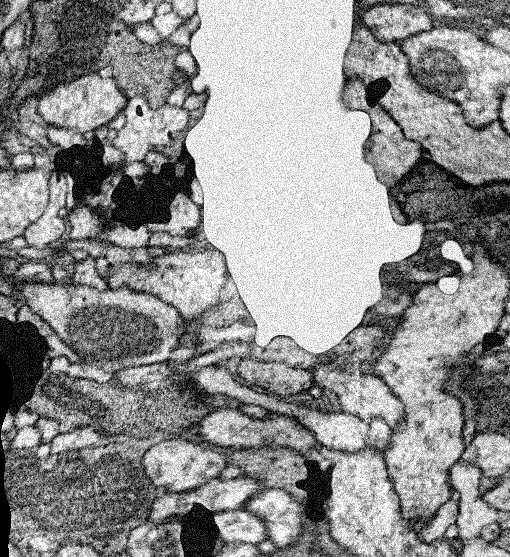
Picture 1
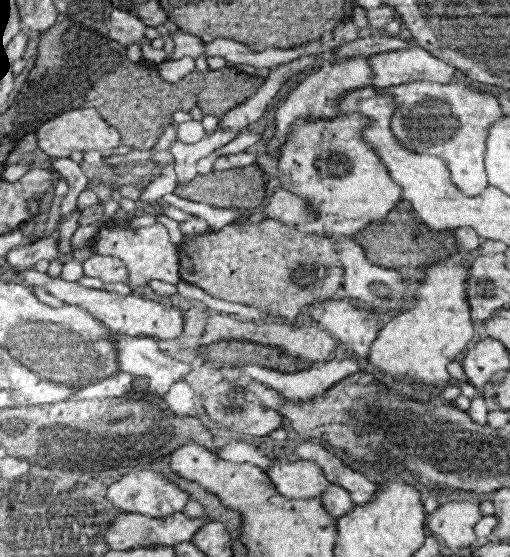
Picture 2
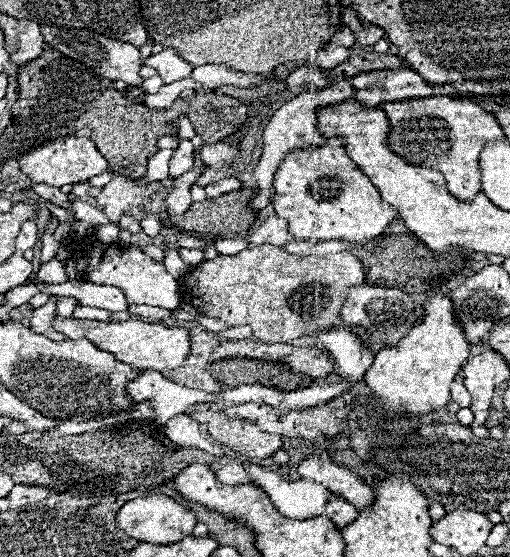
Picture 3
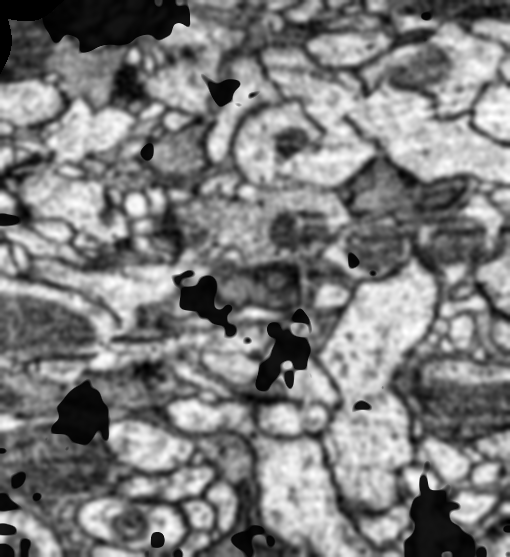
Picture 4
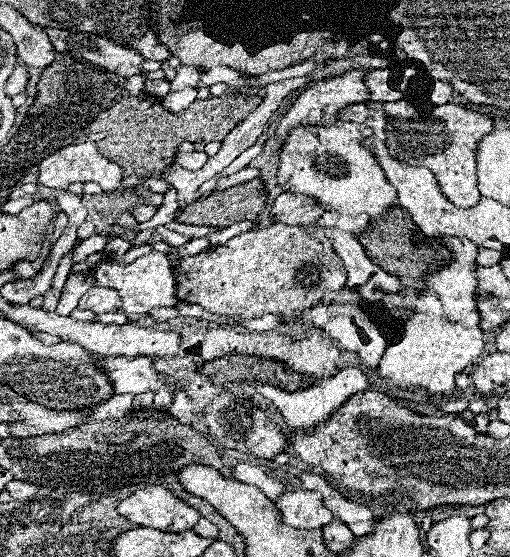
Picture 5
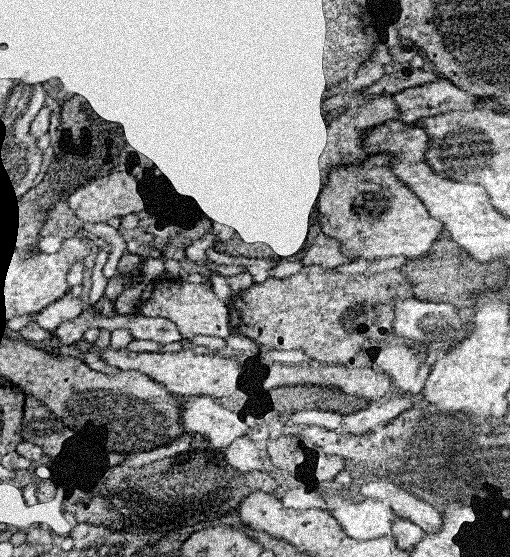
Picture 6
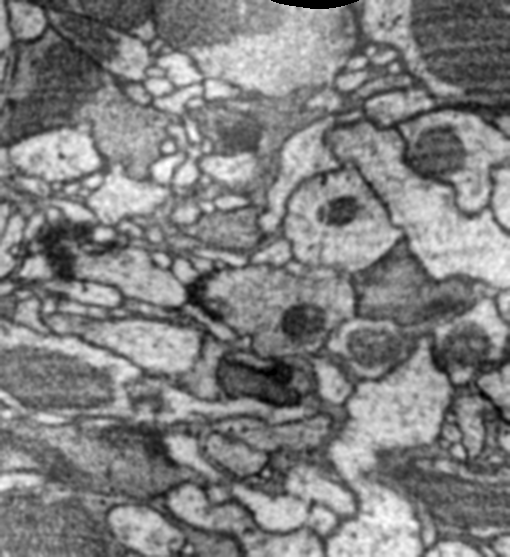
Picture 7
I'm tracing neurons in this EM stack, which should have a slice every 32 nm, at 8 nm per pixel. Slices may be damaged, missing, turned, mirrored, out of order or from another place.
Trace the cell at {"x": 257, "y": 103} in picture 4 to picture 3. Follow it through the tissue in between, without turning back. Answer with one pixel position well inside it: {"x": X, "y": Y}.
{"x": 294, "y": 127}

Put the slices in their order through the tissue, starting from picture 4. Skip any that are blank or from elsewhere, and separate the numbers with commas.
4, 1, 7, 3, 6, 2, 5

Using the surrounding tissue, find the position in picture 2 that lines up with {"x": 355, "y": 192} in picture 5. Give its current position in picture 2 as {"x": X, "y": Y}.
{"x": 358, "y": 192}

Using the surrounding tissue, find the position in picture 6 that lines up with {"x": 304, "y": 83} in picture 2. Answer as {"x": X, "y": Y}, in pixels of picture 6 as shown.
{"x": 332, "y": 125}

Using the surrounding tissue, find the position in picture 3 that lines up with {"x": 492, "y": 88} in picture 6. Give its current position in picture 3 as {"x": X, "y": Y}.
{"x": 452, "y": 75}

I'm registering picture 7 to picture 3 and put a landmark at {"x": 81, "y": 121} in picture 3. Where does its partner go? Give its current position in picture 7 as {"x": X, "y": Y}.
{"x": 80, "y": 113}

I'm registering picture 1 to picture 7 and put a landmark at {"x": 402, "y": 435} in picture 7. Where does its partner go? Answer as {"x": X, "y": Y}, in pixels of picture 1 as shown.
{"x": 461, "y": 334}

